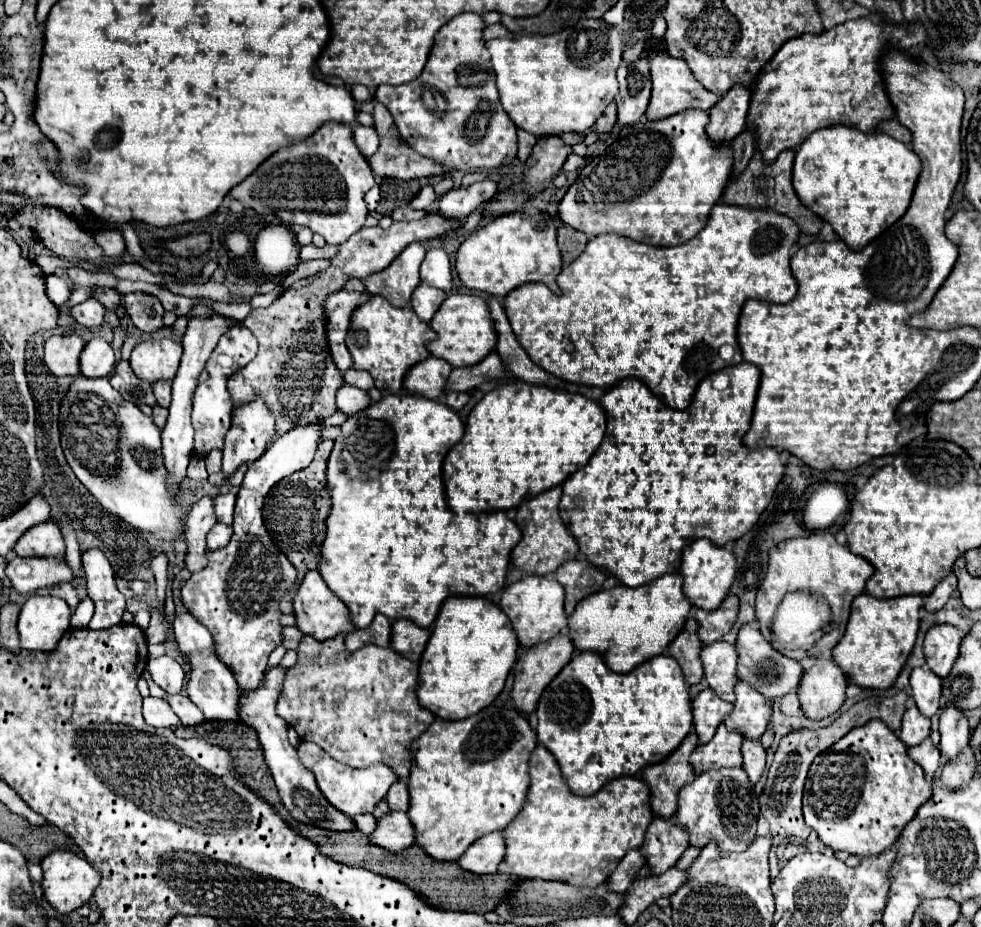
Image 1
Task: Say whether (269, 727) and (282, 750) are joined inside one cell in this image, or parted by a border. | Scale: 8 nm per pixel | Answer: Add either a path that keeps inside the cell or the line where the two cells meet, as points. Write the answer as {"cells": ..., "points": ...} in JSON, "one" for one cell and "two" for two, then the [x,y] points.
{"cells":"one","points":[[274,739]]}

